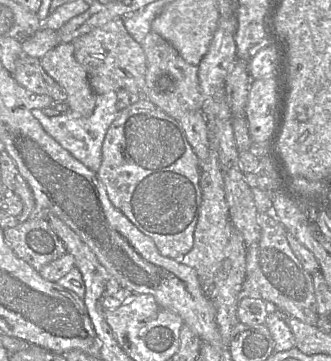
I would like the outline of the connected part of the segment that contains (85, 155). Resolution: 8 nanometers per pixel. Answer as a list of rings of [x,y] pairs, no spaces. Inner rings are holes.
[[[116,91],[97,94],[95,109],[92,115],[87,117],[76,115],[70,110],[70,107],[68,111],[52,117],[46,116],[41,109],[33,109],[31,113],[40,122],[43,129],[64,149],[90,170],[98,173],[102,162],[102,146],[105,136],[119,114]]]

